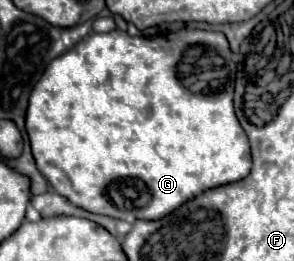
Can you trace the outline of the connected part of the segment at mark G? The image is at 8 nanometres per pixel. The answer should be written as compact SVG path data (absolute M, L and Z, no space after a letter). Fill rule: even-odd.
M184 28L178 32L168 32L150 38L128 36L128 32L124 30L112 30L104 34L92 32L84 40L80 40L72 50L54 58L30 94L30 104L26 112L26 132L32 144L36 166L60 196L64 196L74 206L80 206L88 212L104 214L126 222L164 218L164 214L170 214L172 210L176 210L176 206L182 206L184 202L192 200L196 194L202 194L204 190L216 186L238 182L240 178L248 176L248 170L252 168L250 144L234 114L234 102L232 102L234 78L236 78L236 62L232 60L232 50L222 32Z

